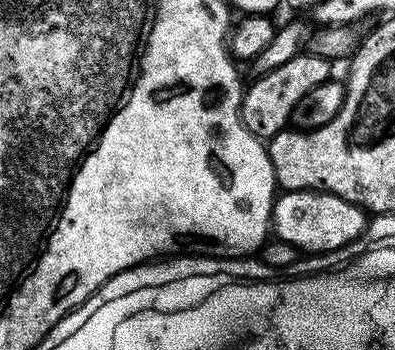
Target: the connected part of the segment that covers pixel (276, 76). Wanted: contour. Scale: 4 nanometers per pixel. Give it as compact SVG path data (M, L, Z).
M298 55L291 58L283 67L275 67L267 75L257 77L254 85L244 90L241 94L241 121L255 136L268 139L280 133L290 124L295 107L303 95L307 95L315 87L330 80L329 65L324 56L305 57Z

